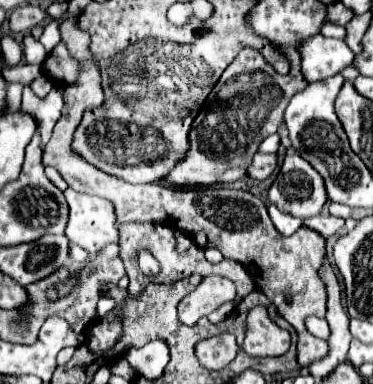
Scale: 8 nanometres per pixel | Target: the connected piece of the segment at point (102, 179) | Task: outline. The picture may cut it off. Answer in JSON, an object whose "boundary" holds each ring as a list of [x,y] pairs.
{"boundary":[[[69,16],[61,22],[61,42],[67,46],[69,54],[79,64],[79,76],[75,84],[65,86],[65,106],[63,114],[55,124],[53,136],[43,148],[43,166],[55,168],[61,178],[69,184],[69,188],[81,194],[93,194],[105,198],[113,204],[117,220],[123,222],[159,222],[175,230],[183,230],[197,238],[197,232],[205,234],[205,248],[219,248],[223,256],[229,260],[241,262],[249,272],[258,290],[261,290],[271,302],[277,306],[281,316],[297,330],[299,348],[297,362],[307,368],[311,362],[317,362],[329,354],[329,344],[325,340],[315,338],[305,328],[307,316],[323,318],[327,312],[327,288],[319,276],[319,268],[325,262],[325,238],[303,226],[291,238],[285,238],[273,226],[265,204],[243,190],[219,190],[219,188],[165,188],[161,184],[143,184],[133,186],[125,180],[105,174],[93,164],[89,164],[83,156],[73,150],[73,134],[83,118],[87,108],[97,108],[103,104],[105,94],[101,88],[101,72],[95,64],[95,58],[89,50],[89,32],[81,30],[77,24],[77,16]]]}

